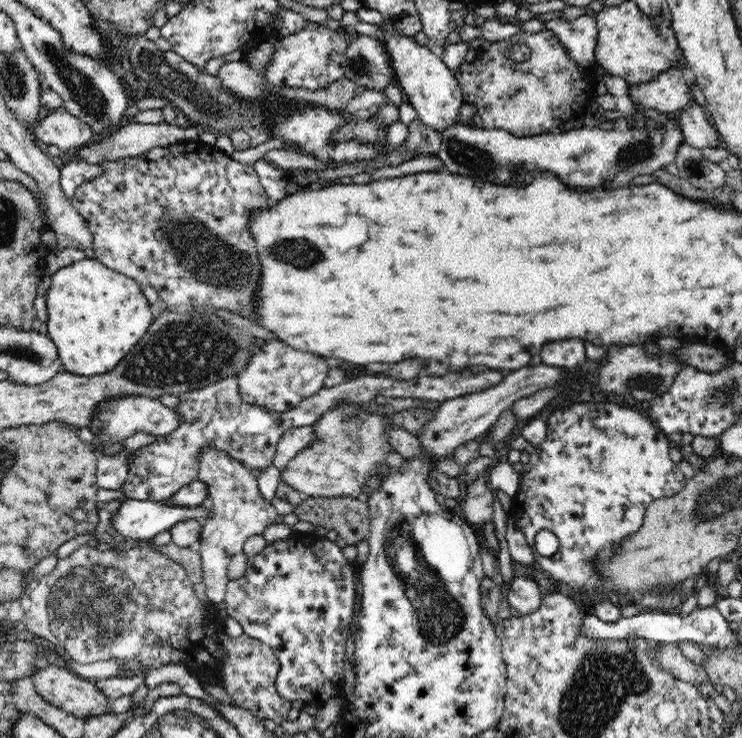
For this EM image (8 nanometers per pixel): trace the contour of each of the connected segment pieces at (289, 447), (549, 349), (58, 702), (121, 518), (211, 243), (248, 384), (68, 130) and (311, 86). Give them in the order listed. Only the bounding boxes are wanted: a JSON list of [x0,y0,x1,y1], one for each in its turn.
[[273,426,316,470],[539,340,586,369],[32,659,112,720],[111,498,212,541],[70,140,269,320],[237,340,329,413],[32,108,96,153],[262,22,347,90]]

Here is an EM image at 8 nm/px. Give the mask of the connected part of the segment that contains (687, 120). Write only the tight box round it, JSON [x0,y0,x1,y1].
[674,101,721,148]

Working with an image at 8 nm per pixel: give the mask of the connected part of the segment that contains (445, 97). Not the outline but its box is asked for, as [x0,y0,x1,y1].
[355,6,464,132]

